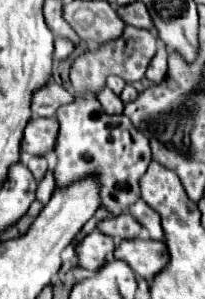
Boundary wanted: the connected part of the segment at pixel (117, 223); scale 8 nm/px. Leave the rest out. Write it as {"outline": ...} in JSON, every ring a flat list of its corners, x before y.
{"outline":[[121,214,119,218,105,218,99,222,99,230,107,236,111,236,116,242,129,240,129,238,137,238,141,232,141,224,131,216,131,214]]}

